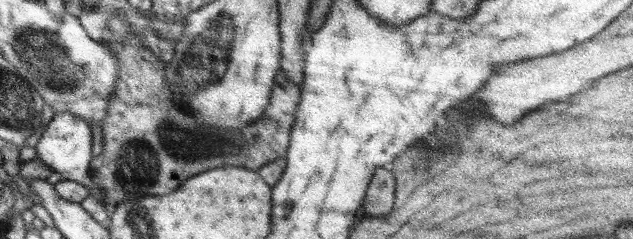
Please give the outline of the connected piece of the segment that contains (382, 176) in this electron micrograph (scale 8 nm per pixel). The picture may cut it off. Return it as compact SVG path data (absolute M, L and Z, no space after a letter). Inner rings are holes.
M378 167L372 175L370 184L366 191L366 198L362 202L366 214L372 216L382 216L386 212L390 212L392 204L394 204L394 182L390 174L389 167Z

